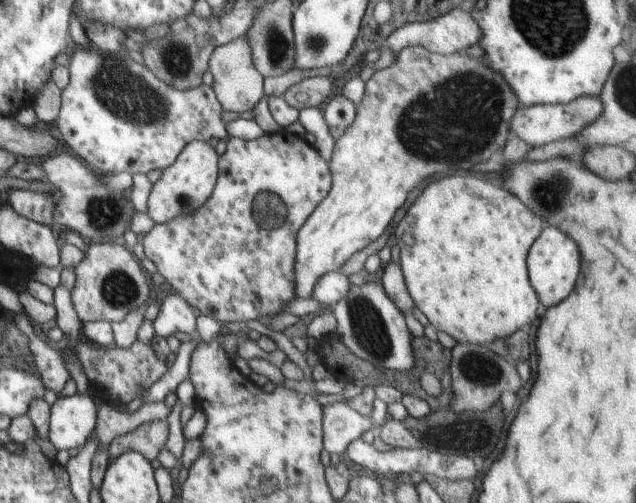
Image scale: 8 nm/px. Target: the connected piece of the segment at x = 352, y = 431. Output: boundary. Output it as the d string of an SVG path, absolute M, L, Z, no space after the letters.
M378 397L374 398L373 413L365 417L351 409L343 402L323 406L323 445L330 453L340 455L346 451L347 446L369 429L377 431L387 419L388 405Z

